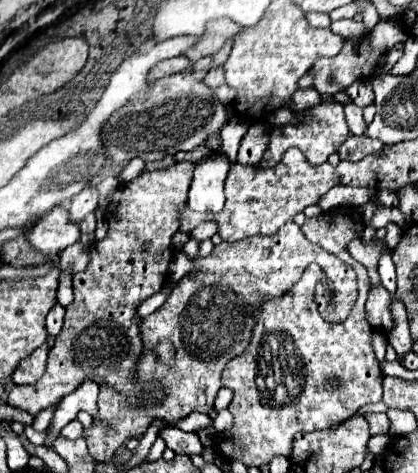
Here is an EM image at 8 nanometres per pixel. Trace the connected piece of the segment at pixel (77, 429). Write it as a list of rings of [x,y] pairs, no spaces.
[[[73,420],[73,422],[69,422],[65,428],[63,428],[63,432],[61,432],[65,438],[69,438],[69,440],[75,440],[75,438],[79,438],[81,434],[83,434],[83,424],[79,422],[79,420]]]

